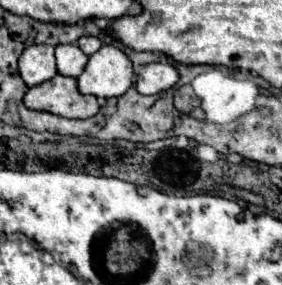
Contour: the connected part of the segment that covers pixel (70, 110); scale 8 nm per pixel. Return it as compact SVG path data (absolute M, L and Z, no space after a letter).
M56 75L50 81L44 81L28 89L24 105L36 111L48 111L68 119L88 119L94 117L100 109L94 95L82 95L74 77Z

